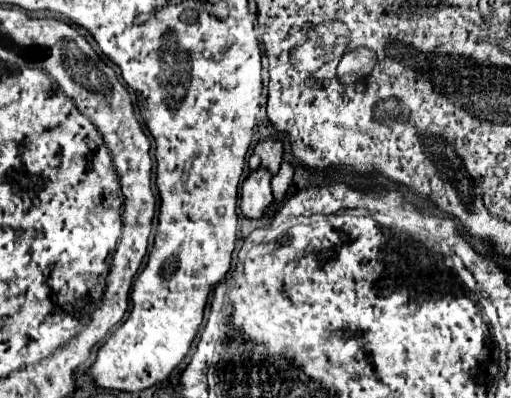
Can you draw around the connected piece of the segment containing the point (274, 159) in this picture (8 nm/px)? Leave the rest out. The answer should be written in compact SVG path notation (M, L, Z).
M264 139L254 147L254 153L248 161L250 165L250 173L256 169L268 169L270 175L276 175L282 163L282 143L280 141L270 141Z

